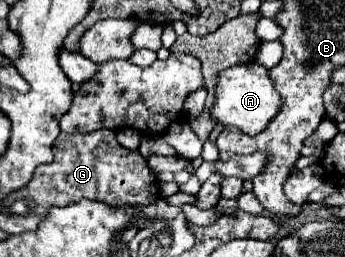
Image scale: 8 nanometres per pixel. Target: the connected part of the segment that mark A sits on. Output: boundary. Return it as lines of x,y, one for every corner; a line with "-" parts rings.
257,63
233,65
229,69
223,69
221,75
215,77
215,103
211,107
211,119
219,125
233,125
247,135
257,135
265,129
279,107
281,99
269,79
269,73

